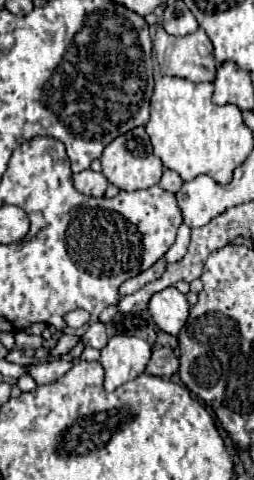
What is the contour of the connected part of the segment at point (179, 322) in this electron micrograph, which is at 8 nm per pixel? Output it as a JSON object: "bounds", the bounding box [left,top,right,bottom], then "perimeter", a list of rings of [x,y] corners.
{"bounds":[149,286,189,336],"perimeter":[[[169,286],[149,300],[149,312],[153,322],[167,334],[177,336],[179,330],[185,326],[189,316],[189,302],[187,298],[175,288]]]}

